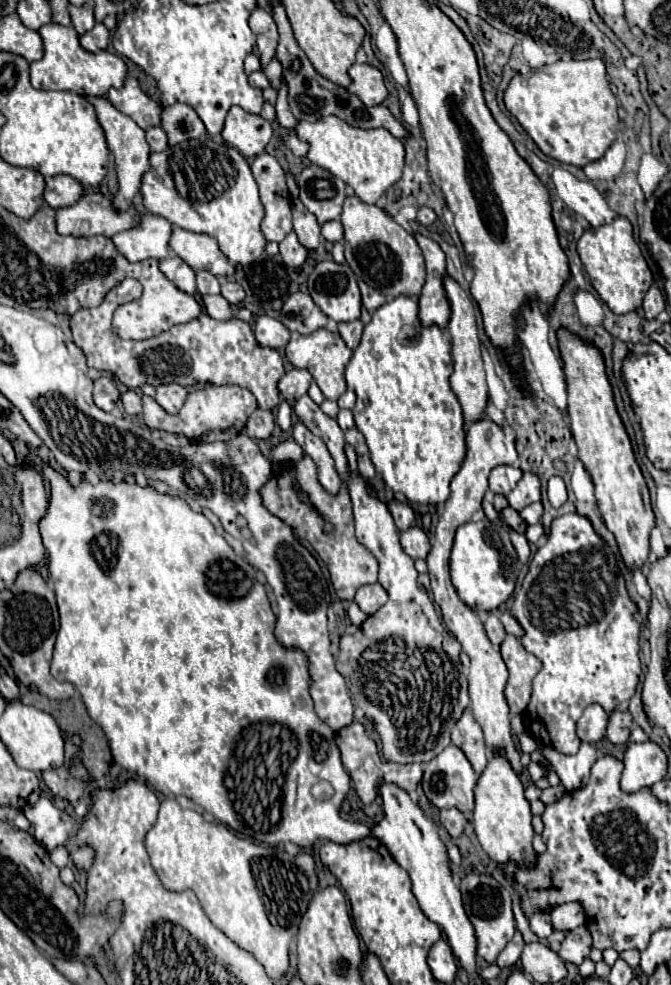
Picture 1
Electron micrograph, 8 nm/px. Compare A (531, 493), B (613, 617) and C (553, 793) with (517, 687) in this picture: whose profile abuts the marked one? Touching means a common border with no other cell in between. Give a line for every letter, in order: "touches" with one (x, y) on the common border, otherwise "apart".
A: apart
B: touches (534, 676)
C: apart

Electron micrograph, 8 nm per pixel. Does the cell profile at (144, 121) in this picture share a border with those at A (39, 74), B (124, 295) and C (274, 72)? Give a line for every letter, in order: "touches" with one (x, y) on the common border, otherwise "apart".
A: touches (115, 87)
B: apart
C: apart

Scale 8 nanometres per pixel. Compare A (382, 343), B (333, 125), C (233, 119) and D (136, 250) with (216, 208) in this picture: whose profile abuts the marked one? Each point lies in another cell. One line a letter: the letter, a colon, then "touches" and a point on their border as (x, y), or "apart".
A: apart
B: apart
C: touches (234, 147)
D: touches (162, 217)

